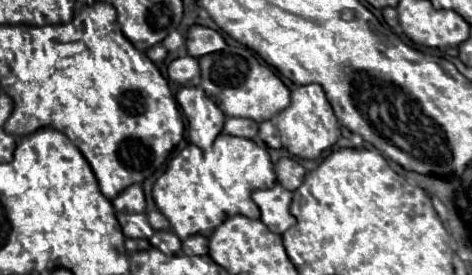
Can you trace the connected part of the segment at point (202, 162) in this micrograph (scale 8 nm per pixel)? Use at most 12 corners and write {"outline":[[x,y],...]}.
{"outline":[[220,134],[188,144],[152,196],[180,240],[258,218],[266,148]]}

